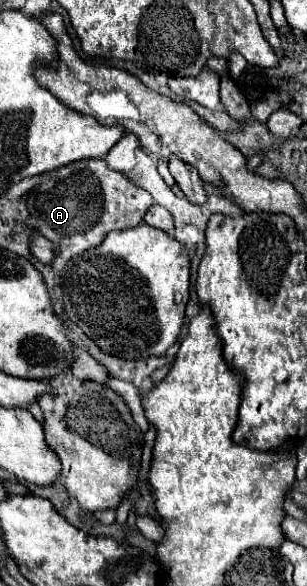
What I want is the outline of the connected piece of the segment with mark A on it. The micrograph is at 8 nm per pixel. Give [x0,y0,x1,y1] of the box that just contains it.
[27,159,153,261]

